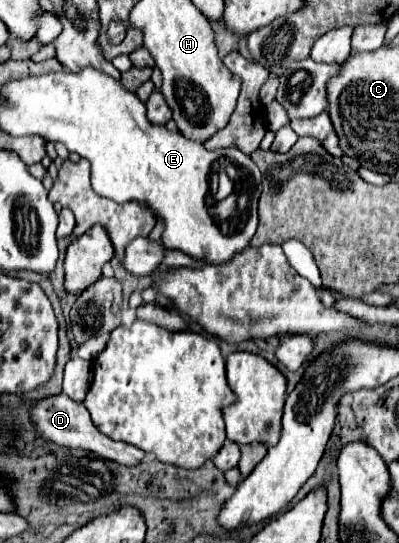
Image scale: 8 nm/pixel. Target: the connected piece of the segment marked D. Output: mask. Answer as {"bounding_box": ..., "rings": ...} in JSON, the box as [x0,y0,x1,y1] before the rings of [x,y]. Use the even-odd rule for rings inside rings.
{"bounding_box":[29,394,143,466],"rings":[[[57,394],[57,396],[49,396],[49,398],[33,402],[29,406],[29,416],[31,416],[31,422],[37,428],[37,432],[45,440],[55,442],[59,446],[83,448],[83,450],[95,452],[101,458],[115,460],[115,462],[125,464],[125,466],[135,466],[135,464],[139,464],[143,460],[143,452],[139,448],[135,448],[131,444],[125,444],[121,440],[113,440],[113,438],[105,436],[103,432],[99,432],[95,428],[95,424],[91,422],[91,414],[87,412],[87,408],[81,402],[75,402],[69,396],[65,396],[65,394]]]}

